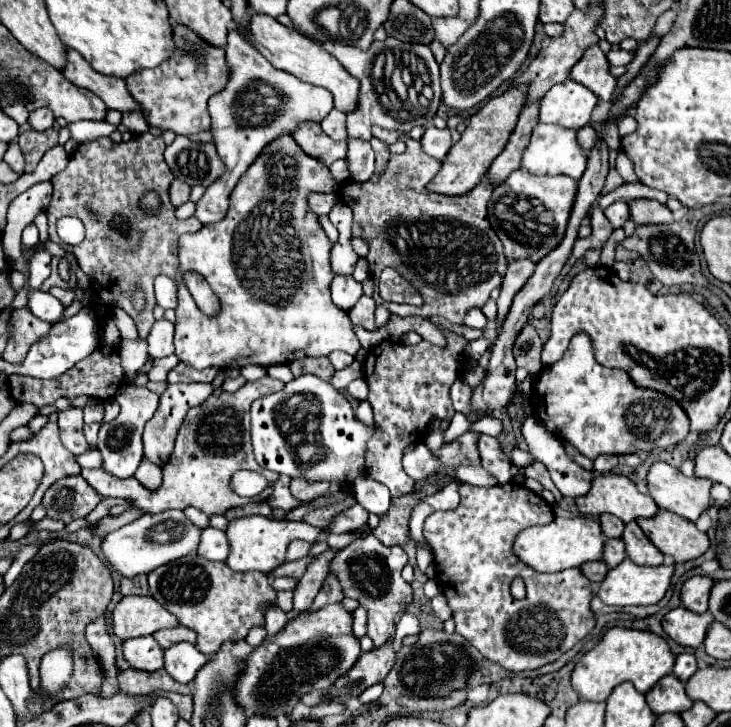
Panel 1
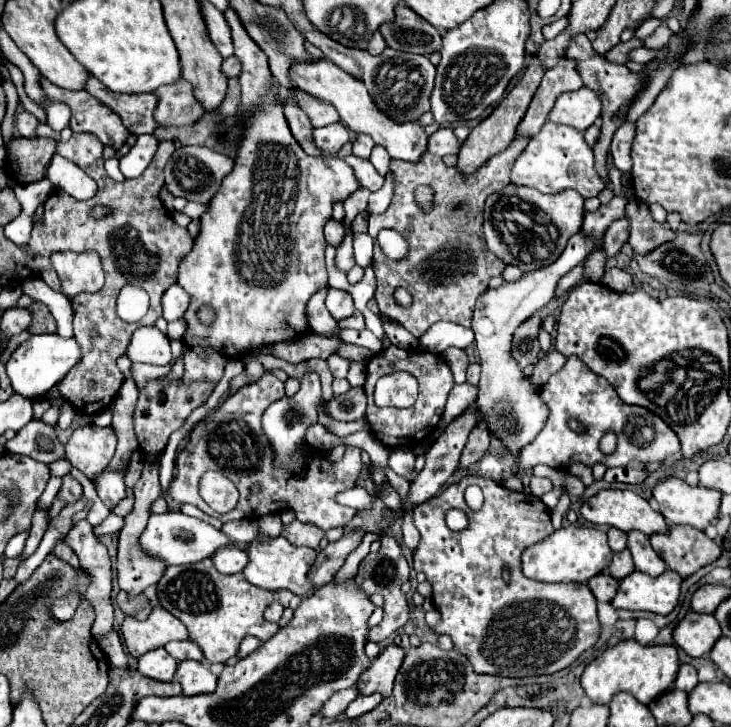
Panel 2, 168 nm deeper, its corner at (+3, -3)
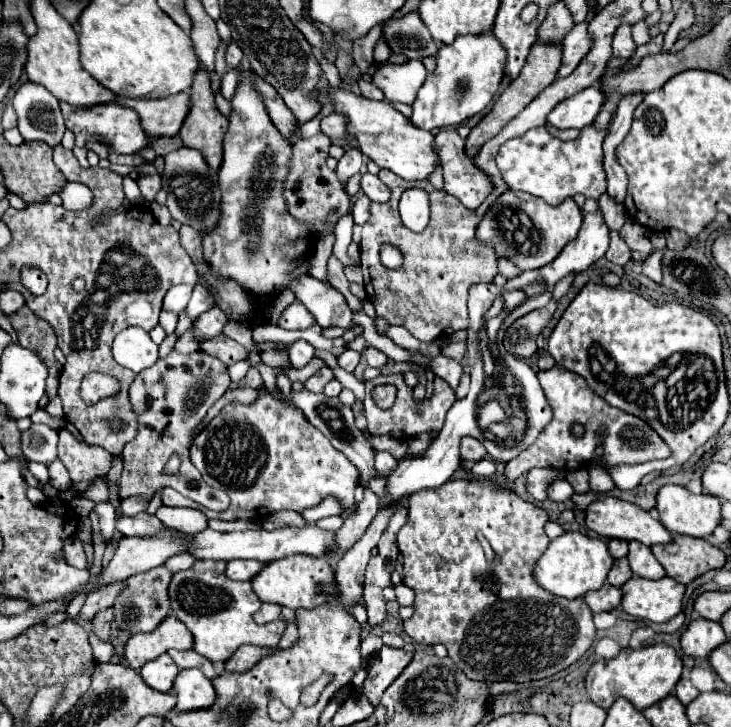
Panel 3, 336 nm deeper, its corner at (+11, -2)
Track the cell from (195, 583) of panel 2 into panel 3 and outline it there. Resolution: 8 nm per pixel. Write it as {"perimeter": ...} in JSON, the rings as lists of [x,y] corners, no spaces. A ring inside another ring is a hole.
{"perimeter":[[[197,560],[189,570],[173,574],[169,582],[171,614],[181,620],[193,634],[193,648],[211,662],[227,662],[241,644],[277,646],[285,630],[285,622],[255,624],[253,614],[261,608],[261,600],[249,582],[233,582],[225,576],[223,560]]]}

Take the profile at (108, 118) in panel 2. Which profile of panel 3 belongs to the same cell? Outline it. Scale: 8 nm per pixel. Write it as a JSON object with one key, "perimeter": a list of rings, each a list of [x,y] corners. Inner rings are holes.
{"perimeter":[[[61,102],[61,112],[65,118],[65,126],[77,136],[73,154],[83,168],[89,168],[87,162],[87,140],[105,140],[107,148],[119,154],[135,154],[143,146],[147,146],[147,134],[139,126],[139,118],[133,110],[123,108],[119,104],[95,104],[93,108],[73,108],[71,104]]]}

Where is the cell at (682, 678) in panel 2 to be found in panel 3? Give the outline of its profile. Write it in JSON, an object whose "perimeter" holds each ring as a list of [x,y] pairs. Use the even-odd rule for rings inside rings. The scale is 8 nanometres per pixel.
{"perimeter":[[[683,676],[679,682],[677,682],[677,686],[675,686],[675,696],[687,706],[693,698],[697,698],[697,694],[699,694],[699,690],[691,684],[691,680],[687,678],[687,676]]]}

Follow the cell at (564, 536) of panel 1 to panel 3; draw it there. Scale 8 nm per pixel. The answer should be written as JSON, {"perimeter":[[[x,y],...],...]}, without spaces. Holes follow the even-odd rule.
{"perimeter":[[[565,532],[549,542],[549,548],[533,568],[533,578],[537,580],[537,584],[541,584],[541,588],[549,590],[555,596],[577,598],[589,590],[601,588],[607,580],[611,564],[613,558],[609,556],[607,544],[601,538],[591,538],[581,532]]]}

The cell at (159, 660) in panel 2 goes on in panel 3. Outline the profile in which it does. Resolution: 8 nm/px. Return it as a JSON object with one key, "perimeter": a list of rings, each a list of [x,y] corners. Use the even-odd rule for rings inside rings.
{"perimeter":[[[161,654],[157,656],[155,660],[147,662],[143,668],[141,668],[141,678],[155,690],[159,692],[169,692],[171,686],[173,686],[173,680],[177,676],[179,668],[177,664],[169,658],[169,654]]]}

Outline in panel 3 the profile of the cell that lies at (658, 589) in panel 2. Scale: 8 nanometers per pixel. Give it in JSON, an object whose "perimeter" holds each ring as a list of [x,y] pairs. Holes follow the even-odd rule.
{"perimeter":[[[633,576],[621,586],[621,610],[643,620],[667,622],[681,612],[685,586],[665,576],[661,580],[647,580]]]}

